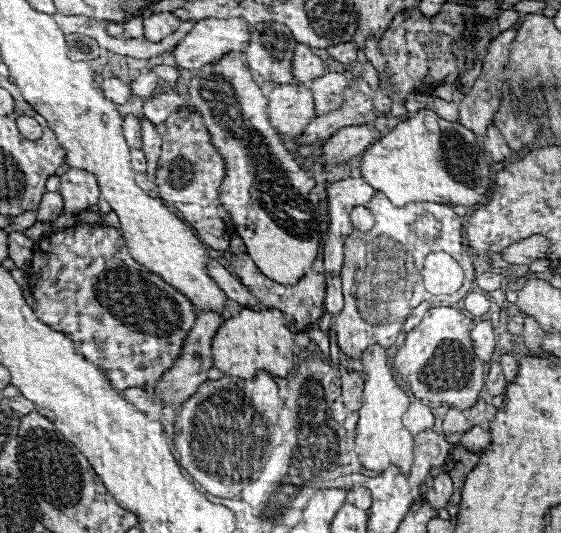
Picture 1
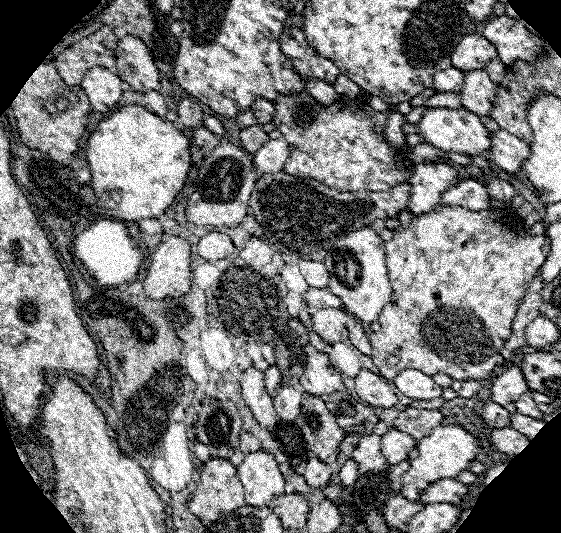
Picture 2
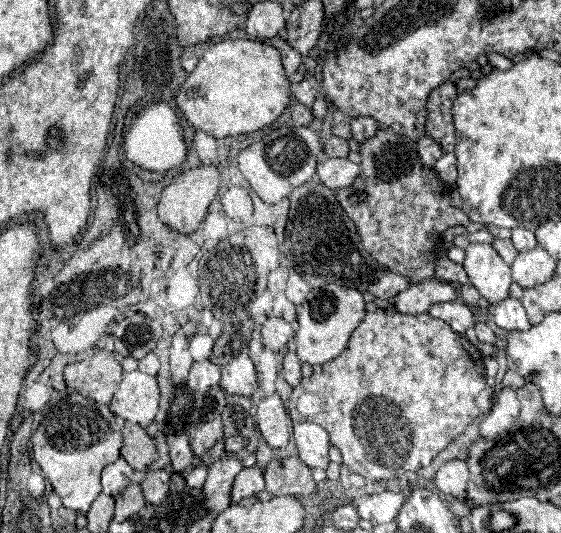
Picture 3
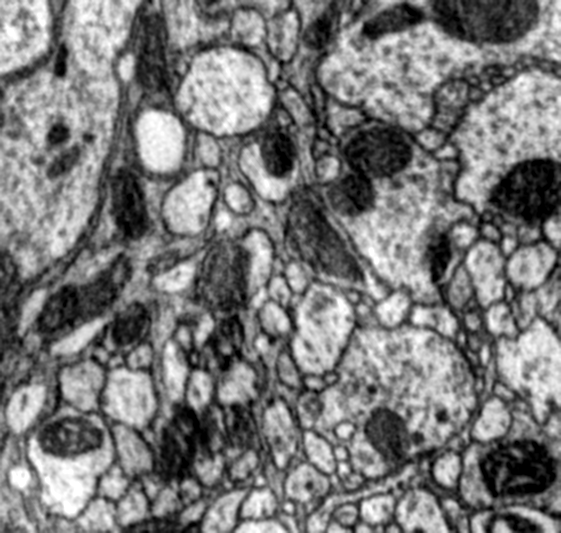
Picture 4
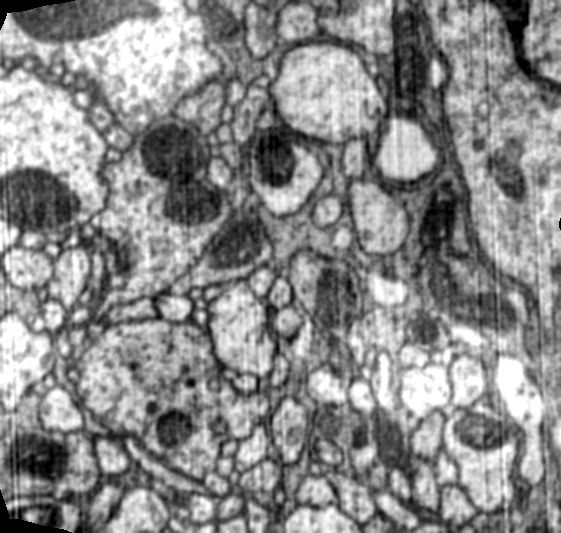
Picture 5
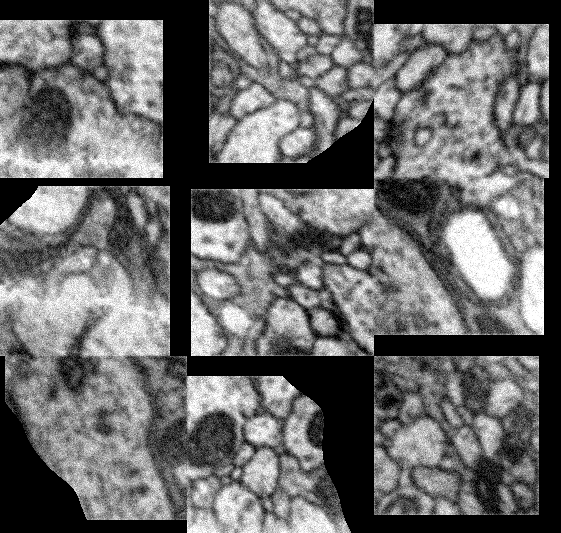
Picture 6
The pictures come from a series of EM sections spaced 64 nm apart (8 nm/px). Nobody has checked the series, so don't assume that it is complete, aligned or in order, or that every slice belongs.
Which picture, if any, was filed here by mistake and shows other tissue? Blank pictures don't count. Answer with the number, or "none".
1

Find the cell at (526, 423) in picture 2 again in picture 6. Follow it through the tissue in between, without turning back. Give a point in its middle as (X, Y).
(362, 74)

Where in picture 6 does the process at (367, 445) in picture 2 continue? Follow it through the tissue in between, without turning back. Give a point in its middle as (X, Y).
(219, 124)

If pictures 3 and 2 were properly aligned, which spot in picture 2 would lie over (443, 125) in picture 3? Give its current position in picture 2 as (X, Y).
(314, 57)

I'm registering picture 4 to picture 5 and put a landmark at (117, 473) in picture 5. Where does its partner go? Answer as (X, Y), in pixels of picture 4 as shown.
(441, 479)

